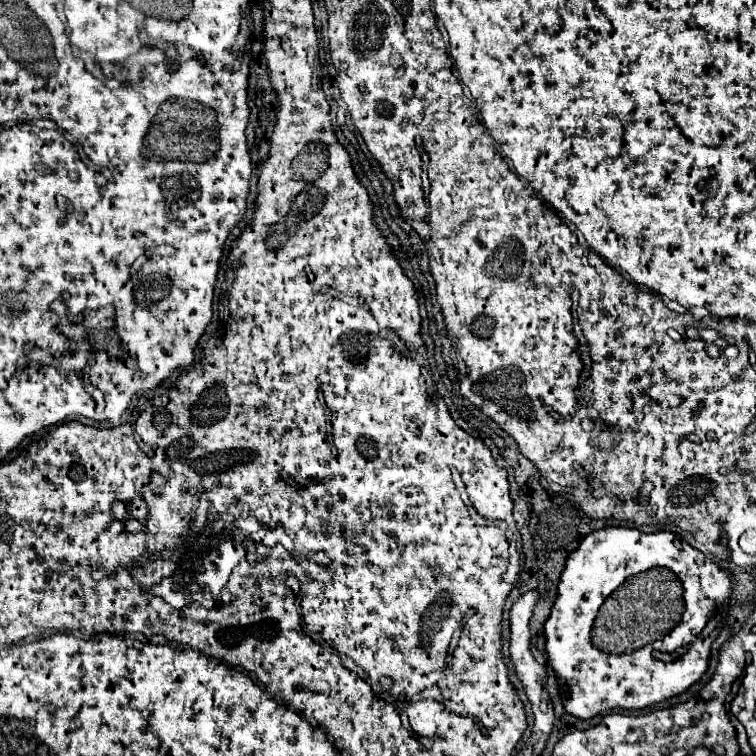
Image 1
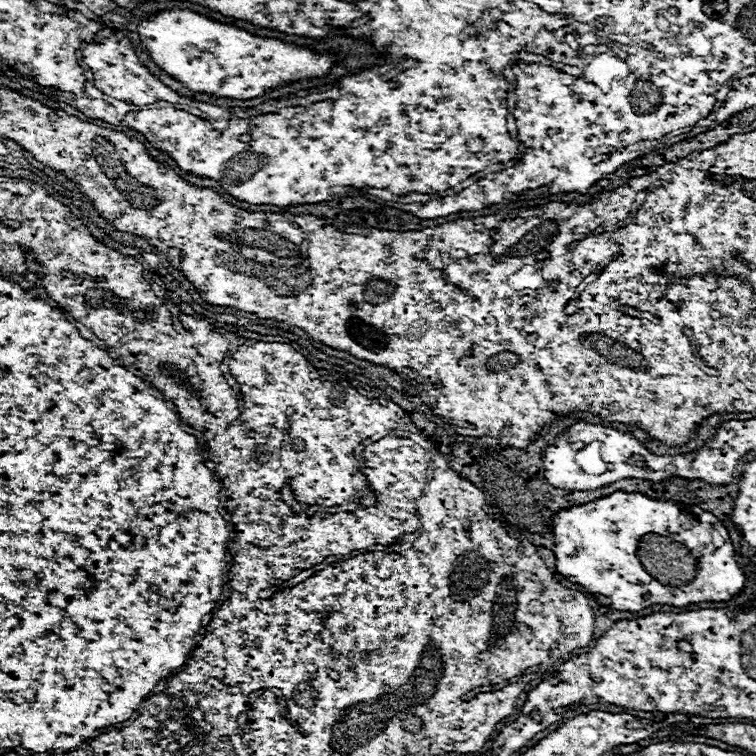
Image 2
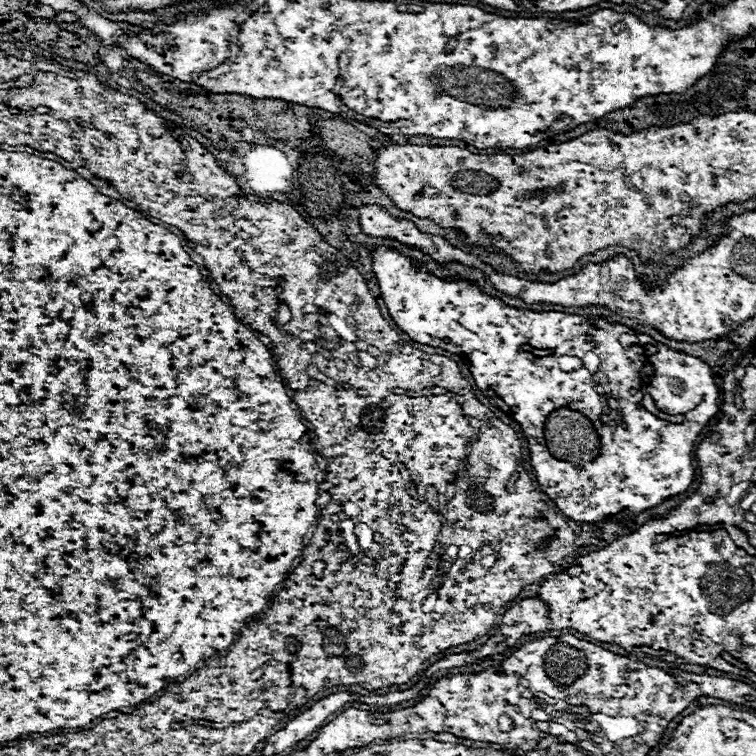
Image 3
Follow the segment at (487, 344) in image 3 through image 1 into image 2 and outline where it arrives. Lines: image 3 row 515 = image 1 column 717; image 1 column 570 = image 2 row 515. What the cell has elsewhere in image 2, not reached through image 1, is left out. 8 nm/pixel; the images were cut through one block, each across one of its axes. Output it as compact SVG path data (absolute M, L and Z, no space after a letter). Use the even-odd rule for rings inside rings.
M612 492L604 498L598 498L594 502L562 508L552 516L552 534L554 534L554 554L556 554L556 568L562 576L566 576L570 582L576 582L584 586L592 594L602 594L608 598L608 604L612 604L614 610L626 610L626 612L638 612L640 608L646 608L650 604L668 604L668 606L688 606L694 602L704 600L730 600L740 592L744 586L744 574L738 568L736 552L730 542L728 530L724 524L712 514L702 510L700 506L692 506L690 510L680 508L672 500L654 500L640 492ZM644 534L662 534L668 536L680 544L684 544L692 556L696 558L696 578L684 586L666 586L658 580L654 580L648 572L644 572L638 556L636 556L636 544Z

